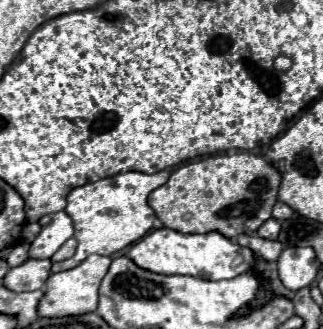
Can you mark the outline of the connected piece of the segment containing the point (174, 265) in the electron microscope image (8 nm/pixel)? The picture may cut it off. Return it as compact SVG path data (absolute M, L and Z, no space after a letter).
M155 229L147 233L141 241L137 241L129 249L129 259L151 273L161 275L191 275L201 279L231 279L239 273L253 269L255 257L249 249L239 247L237 243L229 241L221 233L205 233L205 235L185 235L173 229Z

